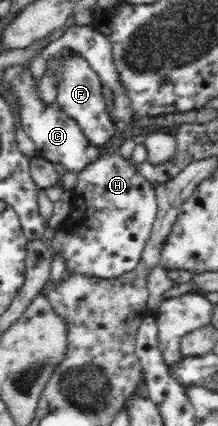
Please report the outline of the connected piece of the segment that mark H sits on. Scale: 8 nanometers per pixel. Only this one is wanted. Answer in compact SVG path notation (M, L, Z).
M109 150L102 154L84 171L77 173L78 182L70 193L75 200L75 208L59 229L48 235L54 252L63 252L66 262L66 273L87 274L99 278L116 279L123 273L131 272L141 258L145 243L151 236L152 226L158 214L158 202L155 187L145 177L135 171L135 164L129 159Z

